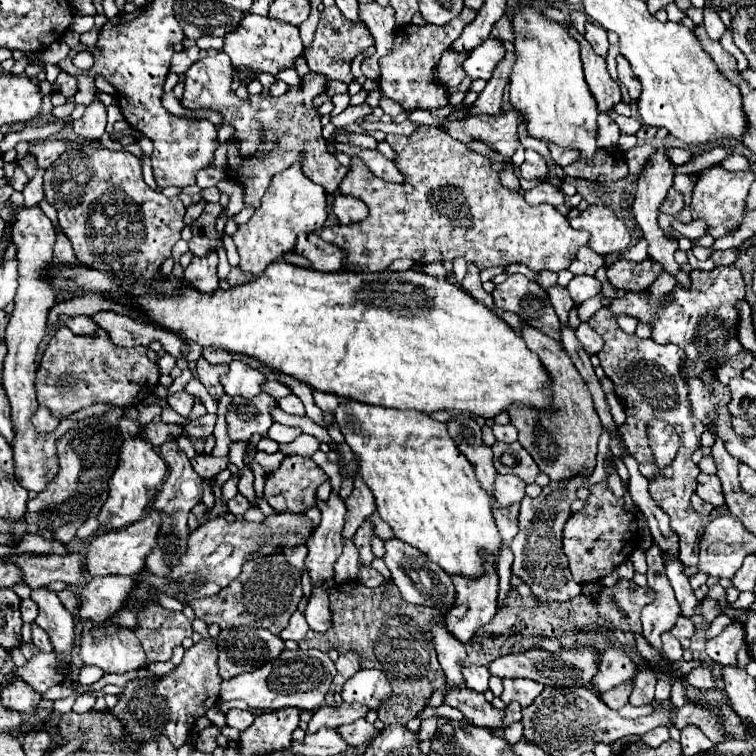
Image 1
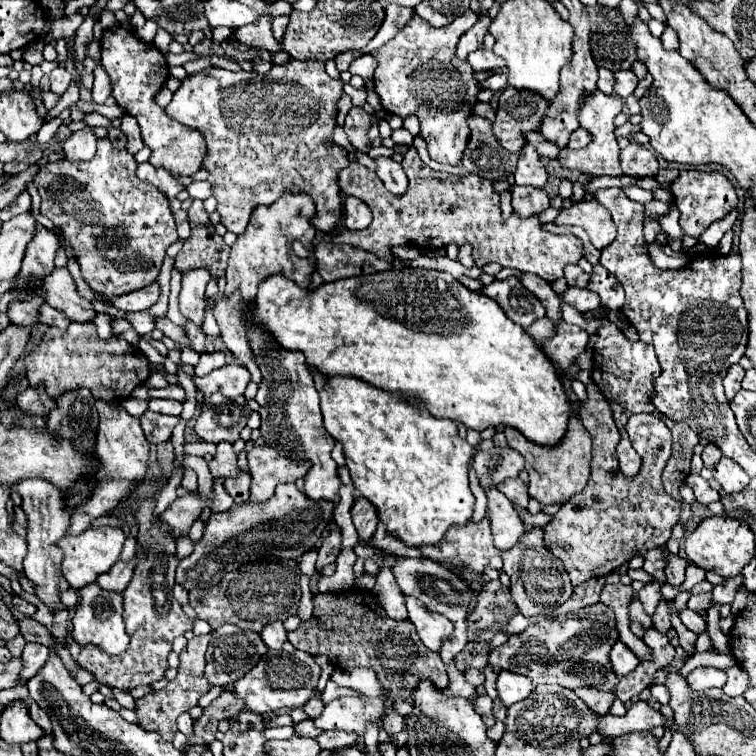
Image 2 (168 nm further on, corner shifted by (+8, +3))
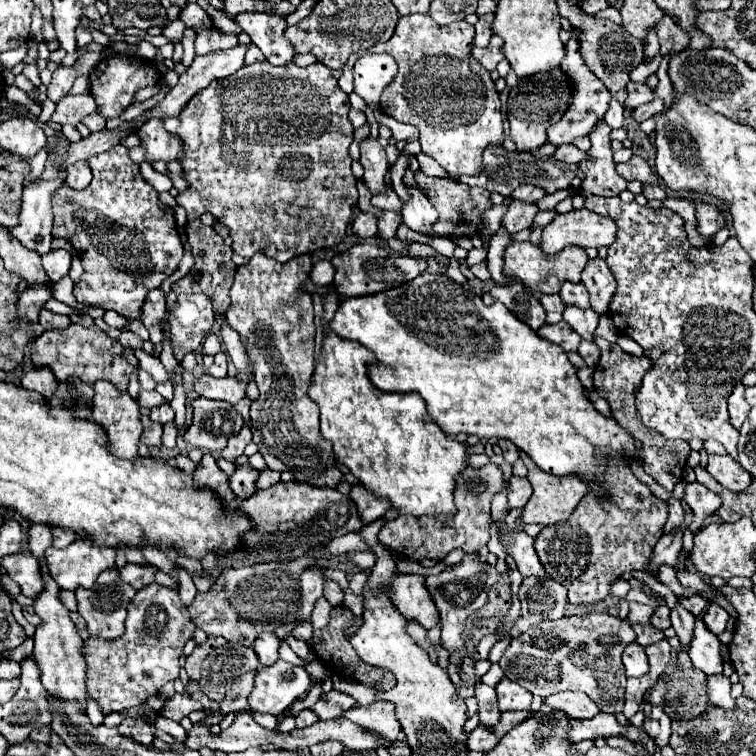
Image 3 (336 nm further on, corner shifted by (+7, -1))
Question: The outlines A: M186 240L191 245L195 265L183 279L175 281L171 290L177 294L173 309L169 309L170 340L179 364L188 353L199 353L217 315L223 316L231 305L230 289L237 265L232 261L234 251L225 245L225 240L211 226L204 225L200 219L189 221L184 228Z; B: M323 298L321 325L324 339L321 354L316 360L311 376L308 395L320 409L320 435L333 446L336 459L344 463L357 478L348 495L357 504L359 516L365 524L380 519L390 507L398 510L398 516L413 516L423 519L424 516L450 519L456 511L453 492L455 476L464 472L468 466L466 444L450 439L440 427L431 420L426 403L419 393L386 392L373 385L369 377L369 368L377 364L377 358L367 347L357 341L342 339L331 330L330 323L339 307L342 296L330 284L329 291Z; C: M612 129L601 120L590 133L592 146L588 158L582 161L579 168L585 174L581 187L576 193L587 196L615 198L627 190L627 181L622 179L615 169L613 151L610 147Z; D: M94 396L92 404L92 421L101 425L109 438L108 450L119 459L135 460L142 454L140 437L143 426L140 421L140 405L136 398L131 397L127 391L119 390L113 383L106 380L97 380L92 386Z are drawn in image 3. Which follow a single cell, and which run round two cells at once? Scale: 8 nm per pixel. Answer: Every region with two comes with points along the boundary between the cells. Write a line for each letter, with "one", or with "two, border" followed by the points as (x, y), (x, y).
A: two, border (177, 294), (203, 293), (210, 300), (215, 316)
B: two, border (358, 482), (360, 481), (375, 494), (383, 496), (392, 506)
C: one
D: one

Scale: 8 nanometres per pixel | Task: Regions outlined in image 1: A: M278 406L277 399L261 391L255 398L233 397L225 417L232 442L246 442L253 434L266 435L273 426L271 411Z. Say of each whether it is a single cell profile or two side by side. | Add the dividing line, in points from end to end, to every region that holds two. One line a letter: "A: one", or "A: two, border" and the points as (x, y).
A: one

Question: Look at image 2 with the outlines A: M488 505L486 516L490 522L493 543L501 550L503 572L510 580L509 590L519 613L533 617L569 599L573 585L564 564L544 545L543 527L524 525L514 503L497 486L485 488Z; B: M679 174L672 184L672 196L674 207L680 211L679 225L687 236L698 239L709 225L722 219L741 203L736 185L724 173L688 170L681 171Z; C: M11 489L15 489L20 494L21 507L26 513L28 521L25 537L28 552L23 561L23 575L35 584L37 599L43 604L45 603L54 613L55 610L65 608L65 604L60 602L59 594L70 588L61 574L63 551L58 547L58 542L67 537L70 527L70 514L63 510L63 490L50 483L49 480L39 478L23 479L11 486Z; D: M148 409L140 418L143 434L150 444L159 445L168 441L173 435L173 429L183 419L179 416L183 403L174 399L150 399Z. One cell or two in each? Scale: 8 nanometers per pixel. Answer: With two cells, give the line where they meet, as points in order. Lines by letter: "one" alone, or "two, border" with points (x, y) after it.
A: two, border (525, 526), (525, 530), (518, 540), (509, 548), (501, 551)
B: one
C: one
D: two, border (148, 410), (163, 413), (178, 416)

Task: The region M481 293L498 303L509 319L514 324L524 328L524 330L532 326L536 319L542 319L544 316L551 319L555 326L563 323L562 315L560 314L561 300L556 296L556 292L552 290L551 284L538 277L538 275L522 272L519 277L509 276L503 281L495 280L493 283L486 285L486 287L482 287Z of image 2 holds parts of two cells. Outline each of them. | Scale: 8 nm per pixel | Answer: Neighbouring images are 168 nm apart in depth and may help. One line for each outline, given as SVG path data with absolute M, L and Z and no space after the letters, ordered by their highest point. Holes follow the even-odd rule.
M522 272L519 279L526 289L538 297L542 306L545 308L545 316L552 320L553 325L557 326L563 323L562 315L560 314L561 300L556 296L556 292L552 290L551 284L548 281L533 275L531 273Z
M509 276L503 281L495 280L482 287L481 293L498 303L504 313L514 324L526 330L536 319L545 316L545 308L526 286L523 286L519 277Z

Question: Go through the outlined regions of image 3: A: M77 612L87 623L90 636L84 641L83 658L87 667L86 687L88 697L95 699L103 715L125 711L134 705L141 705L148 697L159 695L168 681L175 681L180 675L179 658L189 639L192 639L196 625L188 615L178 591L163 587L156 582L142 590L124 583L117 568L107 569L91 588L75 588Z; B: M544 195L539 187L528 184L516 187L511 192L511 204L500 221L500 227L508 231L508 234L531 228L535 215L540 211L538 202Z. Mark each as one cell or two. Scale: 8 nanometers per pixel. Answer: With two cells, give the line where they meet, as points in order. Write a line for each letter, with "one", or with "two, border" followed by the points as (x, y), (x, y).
A: two, border (137, 590), (125, 607), (124, 630), (118, 637), (105, 639), (94, 635), (90, 636)
B: two, border (512, 200), (525, 202), (537, 204)

